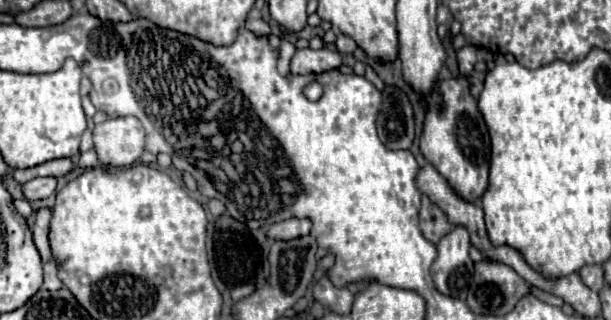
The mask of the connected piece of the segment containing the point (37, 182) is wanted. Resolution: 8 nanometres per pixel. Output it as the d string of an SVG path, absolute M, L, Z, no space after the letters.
M36 177L24 183L24 197L26 199L48 199L56 191L56 177Z

